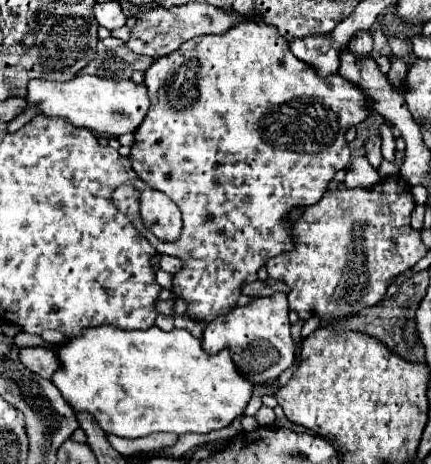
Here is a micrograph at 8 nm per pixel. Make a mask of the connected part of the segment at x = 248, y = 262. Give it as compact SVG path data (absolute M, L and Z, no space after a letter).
M241 21L239 25L235 25L235 29L229 29L223 35L203 35L203 37L195 37L191 41L187 41L185 45L181 45L175 53L169 53L167 57L159 57L147 71L145 71L145 87L147 87L147 95L151 101L149 113L143 119L143 123L135 129L135 143L131 145L131 155L129 161L133 165L133 171L153 189L157 191L165 191L181 209L183 213L183 231L181 237L173 243L165 243L159 241L149 229L145 229L141 217L139 217L139 205L137 205L137 193L133 187L129 185L121 185L119 189L115 189L113 193L113 203L115 207L125 213L131 223L137 227L137 231L141 235L147 237L147 241L157 249L157 253L167 253L173 255L177 259L181 259L183 267L173 275L173 285L171 285L171 293L177 299L183 299L187 303L187 317L199 321L199 323L209 323L213 321L213 317L225 315L231 309L237 307L237 299L241 295L241 287L245 283L253 283L257 281L257 271L275 255L291 251L293 249L293 233L291 233L291 223L287 221L289 213L293 207L297 205L311 205L315 201L319 201L325 191L327 191L327 183L333 179L335 171L339 169L347 169L349 161L351 161L351 153L349 153L349 145L345 141L345 133L351 125L361 123L371 109L367 109L365 97L363 93L359 93L359 89L355 89L355 85L351 85L349 81L343 81L343 77L335 75L335 77L327 77L323 81L319 81L319 77L315 77L315 73L311 73L309 65L303 65L303 61L299 61L287 41L283 41L283 37L279 37L275 33L275 29L271 29L271 25L263 25L263 23L255 23L255 21Z

